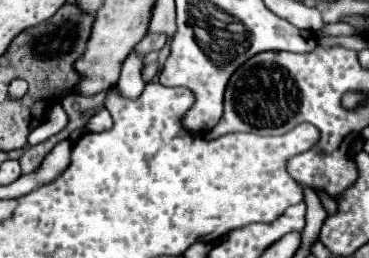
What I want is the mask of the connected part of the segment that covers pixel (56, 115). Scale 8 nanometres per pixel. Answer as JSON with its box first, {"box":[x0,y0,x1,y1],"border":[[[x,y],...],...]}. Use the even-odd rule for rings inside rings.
{"box":[29,101,69,145],"border":[[[57,101],[51,103],[51,107],[49,107],[45,119],[43,119],[43,123],[29,133],[29,145],[37,145],[37,143],[49,139],[51,135],[55,135],[55,133],[59,133],[61,129],[65,129],[67,123],[69,123],[69,117],[67,117],[67,113],[63,111],[63,107],[61,107]]]}

